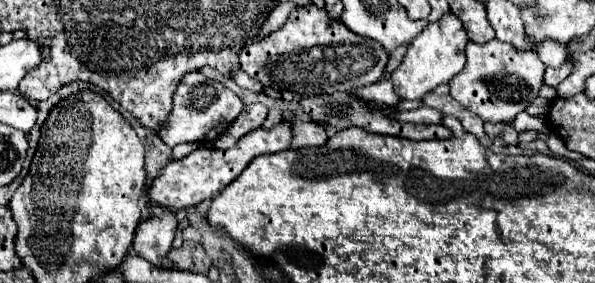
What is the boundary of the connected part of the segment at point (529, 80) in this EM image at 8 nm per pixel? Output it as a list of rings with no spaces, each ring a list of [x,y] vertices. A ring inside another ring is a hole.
[[[499,40],[485,44],[469,42],[467,64],[453,80],[449,80],[449,94],[485,122],[513,122],[513,118],[537,98],[539,88],[543,86],[543,74],[545,64],[539,60],[537,52],[517,50]]]

